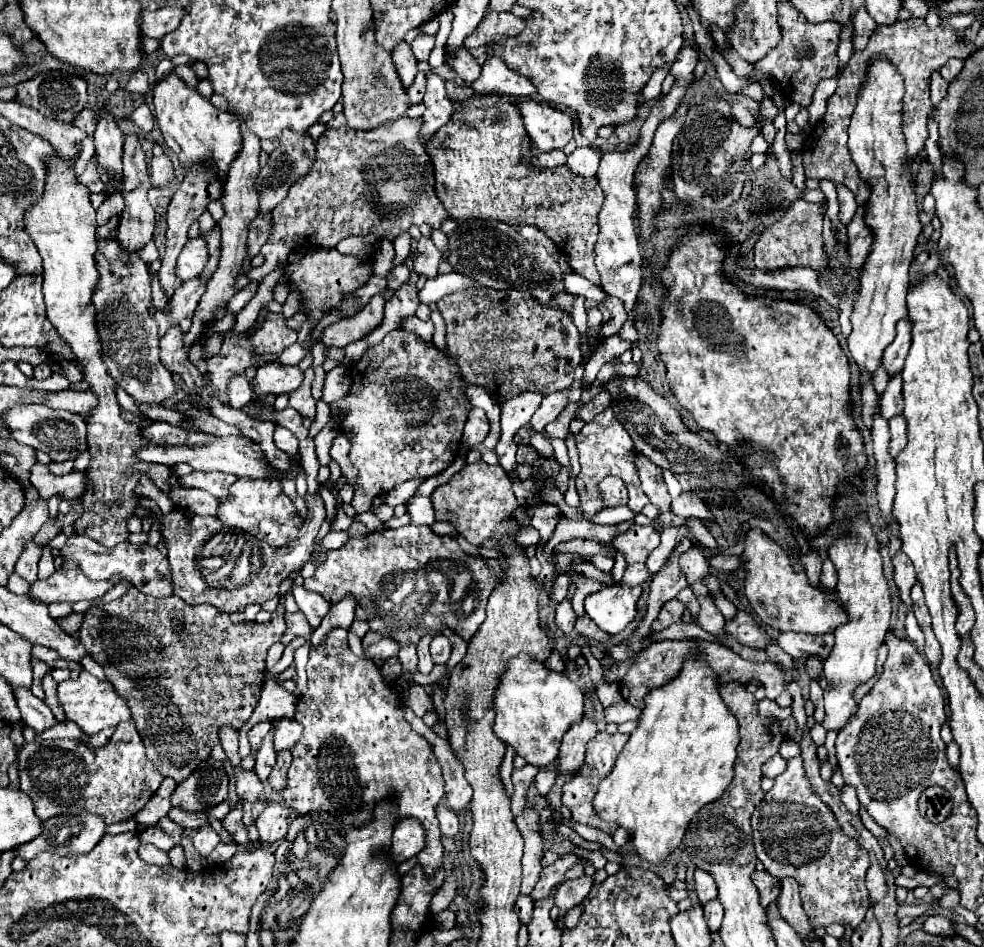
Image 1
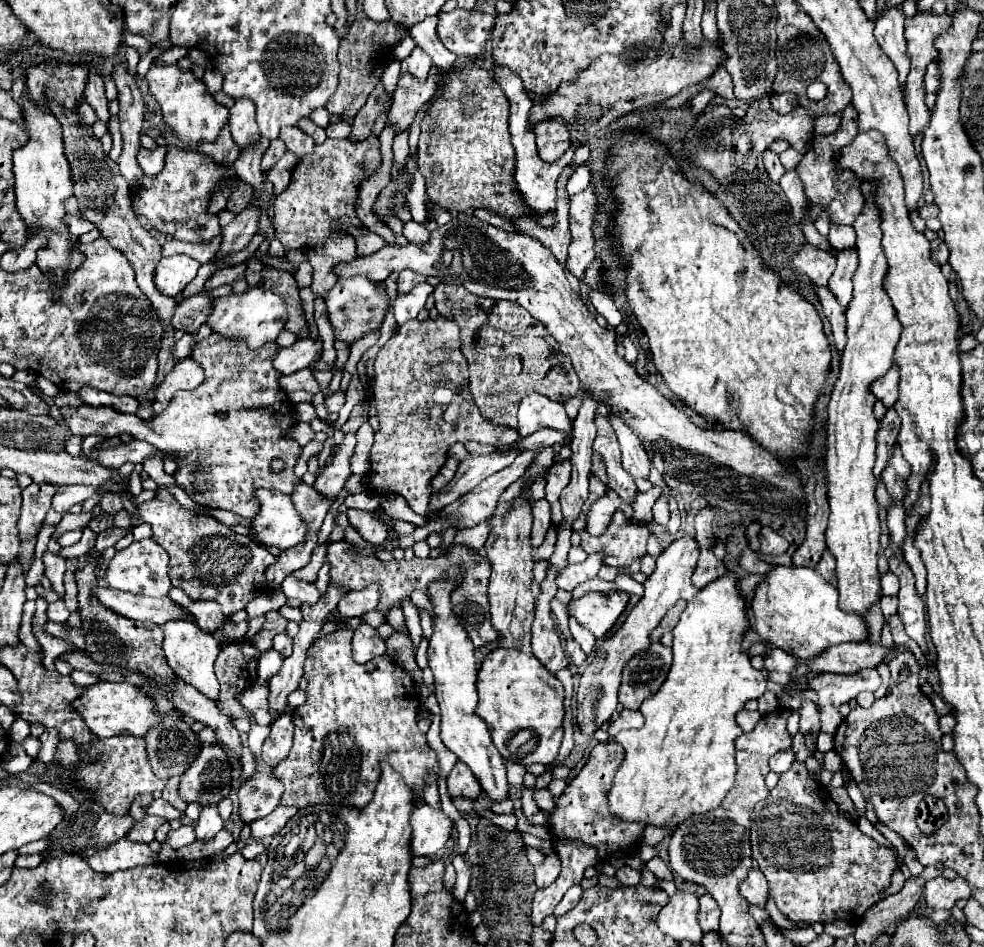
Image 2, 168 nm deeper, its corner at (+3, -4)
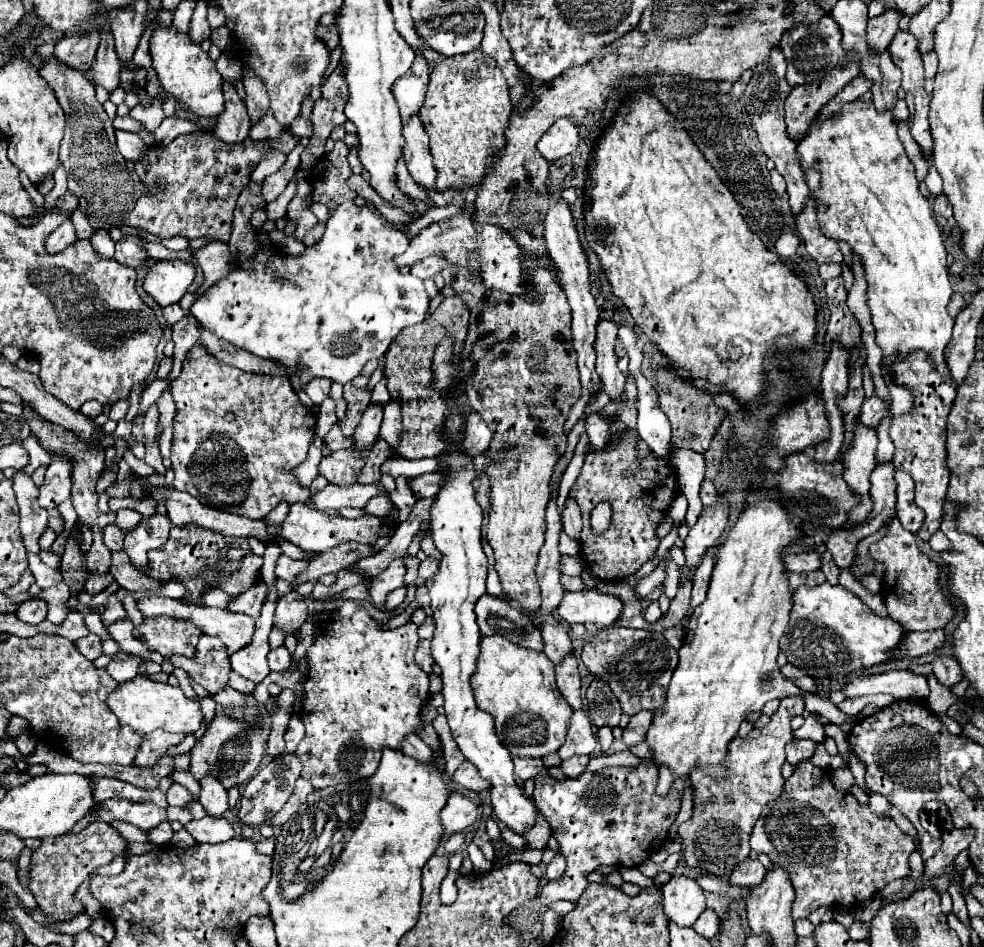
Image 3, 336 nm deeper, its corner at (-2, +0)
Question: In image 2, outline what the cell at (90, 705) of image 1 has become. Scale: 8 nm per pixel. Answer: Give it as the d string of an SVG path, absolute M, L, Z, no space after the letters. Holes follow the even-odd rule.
M100 681L92 687L88 687L78 701L74 701L74 709L84 717L86 725L94 735L100 739L106 737L116 737L122 733L130 733L134 737L144 737L152 727L156 727L164 715L158 713L154 701L150 699L148 693L142 689L130 685L130 683L106 683Z

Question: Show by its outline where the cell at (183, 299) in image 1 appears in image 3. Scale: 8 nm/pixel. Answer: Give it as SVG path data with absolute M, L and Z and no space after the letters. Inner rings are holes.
M297 143L295 149L287 155L287 161L281 165L281 169L279 169L277 173L269 175L269 177L261 183L261 199L263 199L265 203L275 201L275 199L285 191L287 183L291 181L291 177L295 175L297 167L299 167L299 155L303 153L303 149L305 149L305 147L303 147L301 143Z

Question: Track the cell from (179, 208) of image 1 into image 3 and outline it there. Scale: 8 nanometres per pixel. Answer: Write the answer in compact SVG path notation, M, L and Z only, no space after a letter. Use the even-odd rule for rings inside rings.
M223 83L223 93L225 93L225 111L217 119L213 135L229 143L245 141L251 129L251 121L249 121L245 103L235 93L233 83Z

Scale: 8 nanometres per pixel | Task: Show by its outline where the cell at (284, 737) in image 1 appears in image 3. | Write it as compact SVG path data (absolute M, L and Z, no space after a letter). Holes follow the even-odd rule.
M293 715L289 721L289 727L287 727L287 733L285 733L285 745L287 745L285 753L293 753L303 737L305 737L305 727L303 727L299 715Z

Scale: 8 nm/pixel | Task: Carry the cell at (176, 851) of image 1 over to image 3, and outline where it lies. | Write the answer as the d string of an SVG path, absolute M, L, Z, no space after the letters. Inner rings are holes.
M114 821L111 823L112 827L115 827L121 835L123 835L128 841L137 841L146 843L148 838L148 833L141 831L133 825L126 823L124 821Z

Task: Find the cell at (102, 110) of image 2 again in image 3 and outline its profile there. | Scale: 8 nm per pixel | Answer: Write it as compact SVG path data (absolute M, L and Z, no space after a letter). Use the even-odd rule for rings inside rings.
M101 33L101 43L97 49L95 63L91 65L91 81L95 85L101 85L105 89L117 89L119 87L119 61L113 45L111 33Z

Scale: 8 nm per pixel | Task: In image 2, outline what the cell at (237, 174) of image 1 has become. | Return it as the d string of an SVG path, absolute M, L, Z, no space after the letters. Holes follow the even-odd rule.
M246 97L236 99L234 107L230 107L228 125L230 125L230 133L240 149L260 141L260 133L258 133L258 125L256 125L256 105L250 99L246 99Z

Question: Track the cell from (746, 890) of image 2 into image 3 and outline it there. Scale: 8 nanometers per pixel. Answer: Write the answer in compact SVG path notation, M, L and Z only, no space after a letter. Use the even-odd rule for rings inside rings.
M747 859L735 867L735 871L729 877L731 885L743 885L743 887L755 887L763 881L767 869L757 859Z

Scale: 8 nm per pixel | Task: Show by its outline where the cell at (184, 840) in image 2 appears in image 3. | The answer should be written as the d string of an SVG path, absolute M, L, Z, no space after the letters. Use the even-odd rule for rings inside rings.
M213 817L193 819L191 823L185 825L185 831L189 831L197 843L221 843L235 835L233 827L225 819Z

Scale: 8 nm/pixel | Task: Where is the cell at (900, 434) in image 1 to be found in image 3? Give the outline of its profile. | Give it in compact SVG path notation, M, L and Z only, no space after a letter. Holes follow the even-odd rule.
M895 471L895 481L897 481L897 519L901 521L903 529L917 533L923 521L923 511L917 509L913 503L913 479L909 473Z

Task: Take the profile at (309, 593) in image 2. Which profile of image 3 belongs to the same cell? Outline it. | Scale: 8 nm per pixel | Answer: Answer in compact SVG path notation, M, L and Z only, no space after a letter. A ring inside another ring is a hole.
M281 555L277 559L277 567L275 567L275 575L279 579L285 579L285 581L295 581L295 577L299 577L299 573L309 565L309 561L295 561L287 555Z

